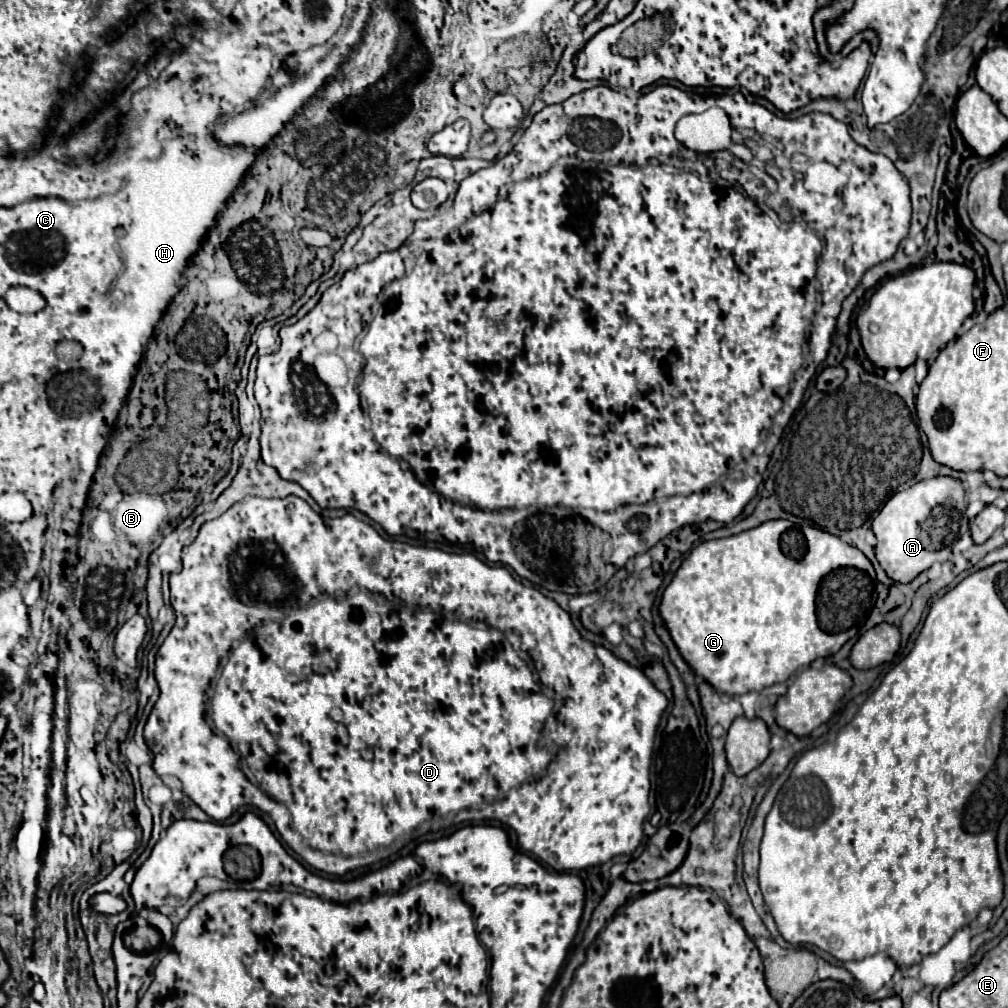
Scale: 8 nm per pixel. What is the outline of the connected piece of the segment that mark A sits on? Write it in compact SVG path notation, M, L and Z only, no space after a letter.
M934 477L896 493L872 521L872 531L878 539L876 559L892 581L910 583L932 563L944 563L952 555L952 541L960 529L960 519L966 511L964 489L958 479Z

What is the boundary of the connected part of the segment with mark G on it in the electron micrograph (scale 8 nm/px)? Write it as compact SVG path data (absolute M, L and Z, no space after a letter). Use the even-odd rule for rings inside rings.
M776 519L732 537L700 543L674 573L670 585L662 593L658 609L664 627L692 671L718 693L744 695L784 683L800 667L808 667L818 657L834 655L848 639L856 637L876 605L876 601L872 603L876 585L864 585L864 581L875 582L876 573L862 551L816 527ZM852 589L856 595L848 607L842 607L832 599L838 593L850 595Z

